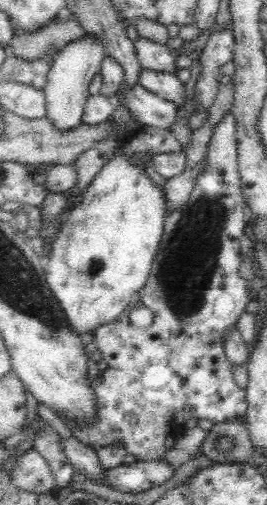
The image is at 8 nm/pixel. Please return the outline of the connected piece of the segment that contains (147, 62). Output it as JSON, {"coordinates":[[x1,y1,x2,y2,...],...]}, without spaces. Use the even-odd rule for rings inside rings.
{"coordinates":[[139,34,133,42,134,52,136,52,136,58,138,58,141,67,147,67,154,71,177,73,178,69,174,66,174,61,176,61,178,55,166,44,162,45,151,39,144,39]]}

